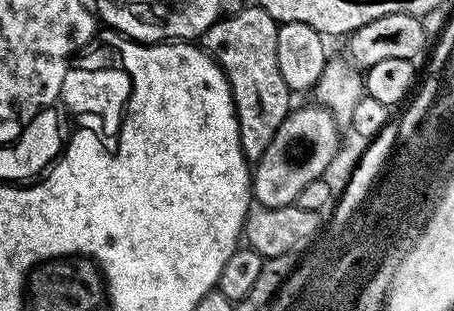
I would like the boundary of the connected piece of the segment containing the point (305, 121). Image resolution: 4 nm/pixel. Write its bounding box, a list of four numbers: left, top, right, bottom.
[252,104,340,208]

